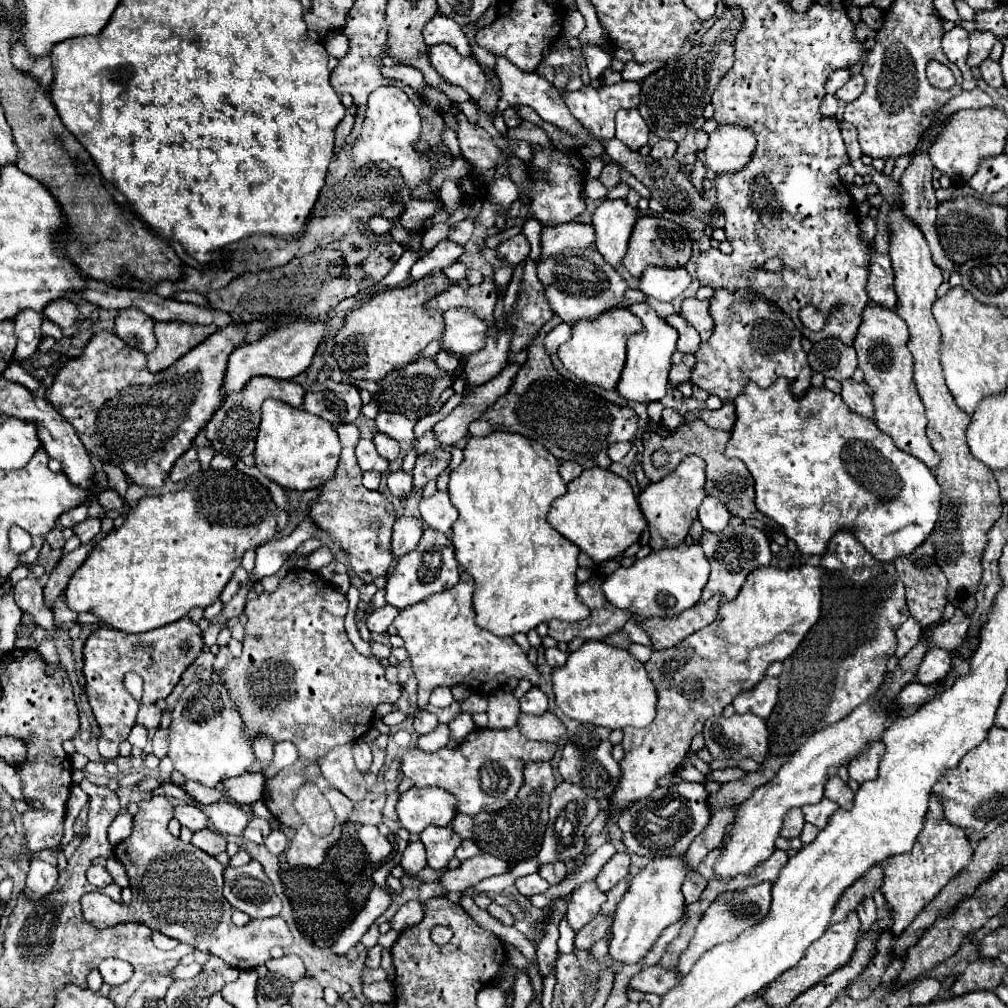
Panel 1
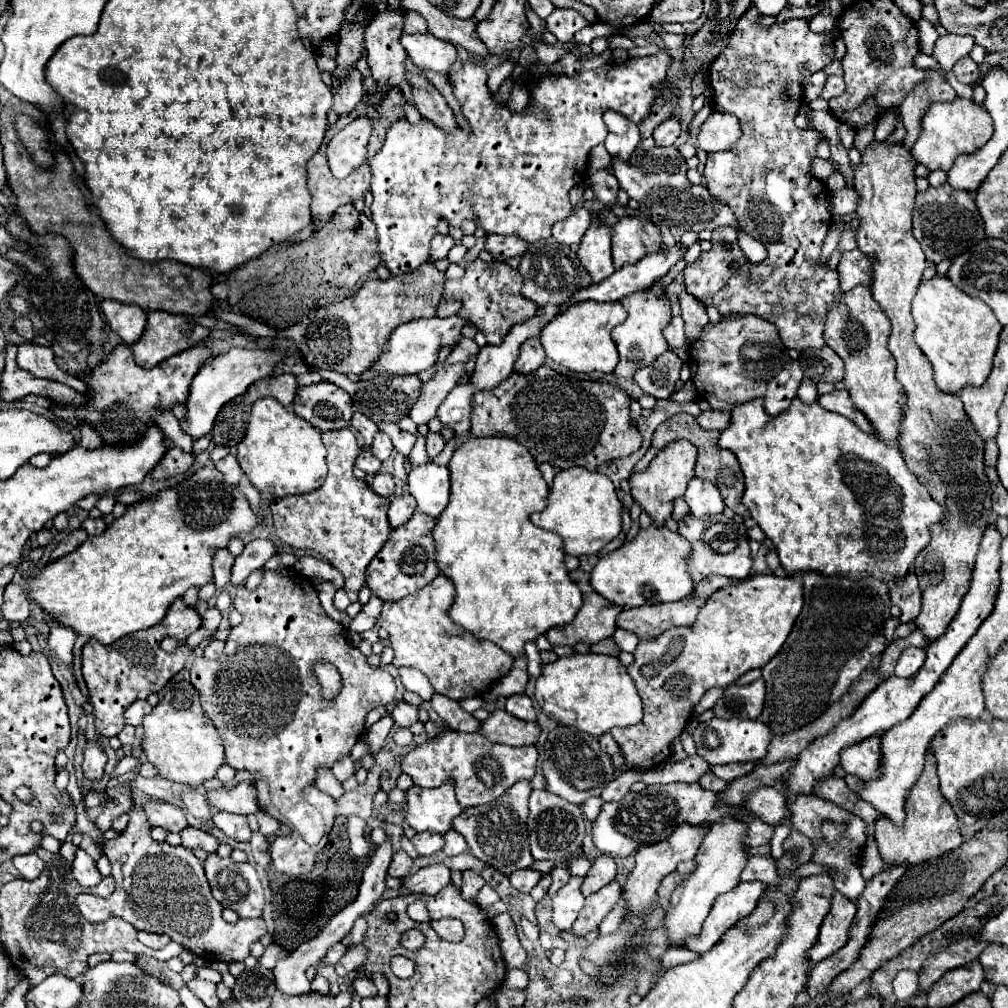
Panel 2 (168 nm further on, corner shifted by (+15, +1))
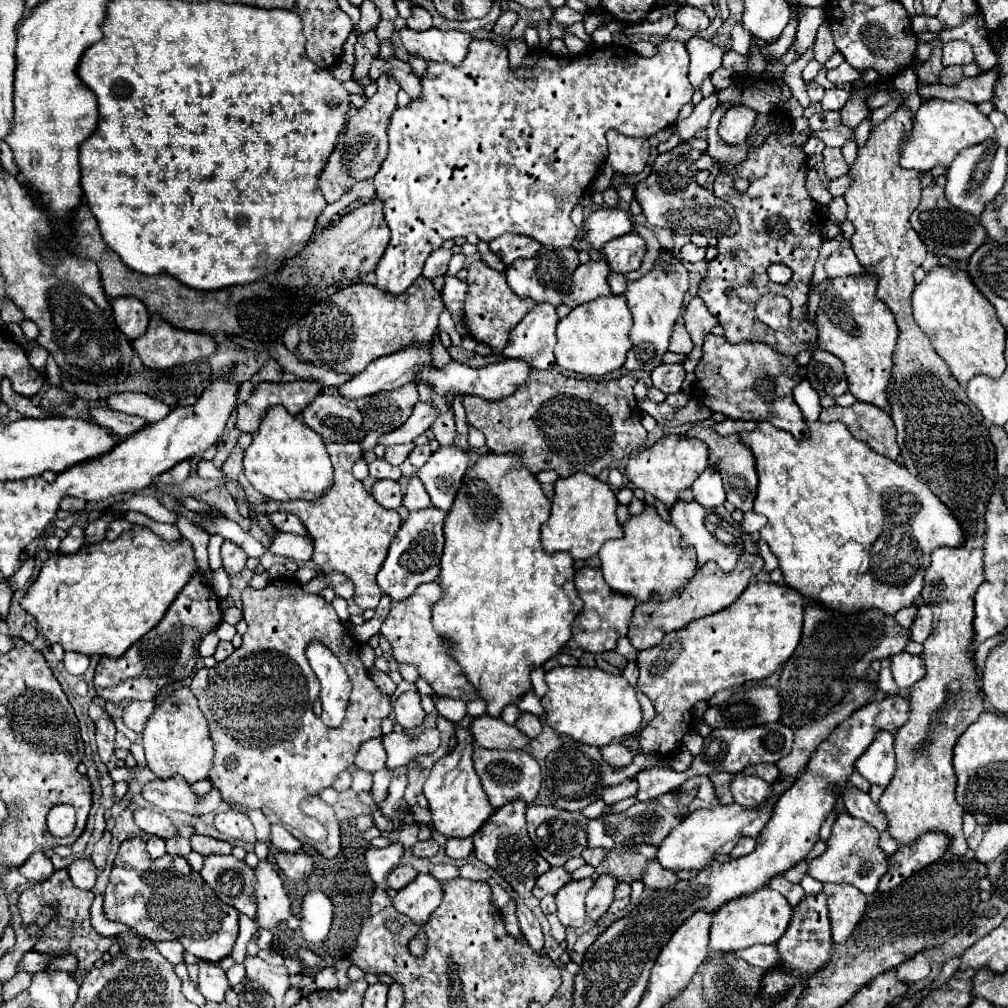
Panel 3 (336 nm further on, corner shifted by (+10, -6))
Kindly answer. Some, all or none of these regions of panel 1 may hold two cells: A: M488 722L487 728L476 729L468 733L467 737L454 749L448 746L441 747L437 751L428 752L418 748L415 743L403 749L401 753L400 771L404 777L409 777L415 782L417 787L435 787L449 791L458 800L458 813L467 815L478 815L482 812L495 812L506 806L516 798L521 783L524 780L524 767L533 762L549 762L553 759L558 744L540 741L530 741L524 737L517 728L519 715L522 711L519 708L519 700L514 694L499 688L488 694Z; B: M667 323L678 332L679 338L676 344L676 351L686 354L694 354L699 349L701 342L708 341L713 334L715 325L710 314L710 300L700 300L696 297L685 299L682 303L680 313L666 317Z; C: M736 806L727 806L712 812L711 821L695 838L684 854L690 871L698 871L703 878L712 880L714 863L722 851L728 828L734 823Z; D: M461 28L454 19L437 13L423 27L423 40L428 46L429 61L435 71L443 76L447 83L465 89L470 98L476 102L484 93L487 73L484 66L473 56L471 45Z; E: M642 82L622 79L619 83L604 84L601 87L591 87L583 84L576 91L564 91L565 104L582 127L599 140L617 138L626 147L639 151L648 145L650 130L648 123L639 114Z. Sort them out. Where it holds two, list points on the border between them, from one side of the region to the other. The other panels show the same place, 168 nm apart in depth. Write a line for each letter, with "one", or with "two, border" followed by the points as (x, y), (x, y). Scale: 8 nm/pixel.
A: two, border (516, 726), (502, 729), (487, 728)
B: two, border (679, 314), (696, 330), (702, 341)
C: two, border (720, 847), (711, 850), (698, 863), (696, 869)
D: two, border (428, 46), (438, 42), (446, 42), (460, 54), (472, 56)
E: two, border (637, 109), (622, 108), (615, 115), (616, 137)

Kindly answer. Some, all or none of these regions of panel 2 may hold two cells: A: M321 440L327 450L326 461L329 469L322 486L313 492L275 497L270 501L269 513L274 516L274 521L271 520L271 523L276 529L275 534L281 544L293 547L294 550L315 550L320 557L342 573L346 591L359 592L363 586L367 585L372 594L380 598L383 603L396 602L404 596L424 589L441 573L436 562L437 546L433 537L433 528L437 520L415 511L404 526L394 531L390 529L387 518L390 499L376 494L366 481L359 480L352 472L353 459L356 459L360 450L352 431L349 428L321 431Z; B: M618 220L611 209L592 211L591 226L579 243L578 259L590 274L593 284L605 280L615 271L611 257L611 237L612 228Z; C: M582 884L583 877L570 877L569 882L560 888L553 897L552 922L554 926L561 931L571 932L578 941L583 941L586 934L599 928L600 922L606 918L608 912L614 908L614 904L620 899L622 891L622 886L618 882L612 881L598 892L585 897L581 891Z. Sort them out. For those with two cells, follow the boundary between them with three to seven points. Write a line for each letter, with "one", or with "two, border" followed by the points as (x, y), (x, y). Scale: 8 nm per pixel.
A: two, border (392, 530), (379, 551), (367, 565), (365, 570), (366, 584)
B: one
C: two, border (585, 897), (583, 905), (577, 913), (571, 928), (568, 930)

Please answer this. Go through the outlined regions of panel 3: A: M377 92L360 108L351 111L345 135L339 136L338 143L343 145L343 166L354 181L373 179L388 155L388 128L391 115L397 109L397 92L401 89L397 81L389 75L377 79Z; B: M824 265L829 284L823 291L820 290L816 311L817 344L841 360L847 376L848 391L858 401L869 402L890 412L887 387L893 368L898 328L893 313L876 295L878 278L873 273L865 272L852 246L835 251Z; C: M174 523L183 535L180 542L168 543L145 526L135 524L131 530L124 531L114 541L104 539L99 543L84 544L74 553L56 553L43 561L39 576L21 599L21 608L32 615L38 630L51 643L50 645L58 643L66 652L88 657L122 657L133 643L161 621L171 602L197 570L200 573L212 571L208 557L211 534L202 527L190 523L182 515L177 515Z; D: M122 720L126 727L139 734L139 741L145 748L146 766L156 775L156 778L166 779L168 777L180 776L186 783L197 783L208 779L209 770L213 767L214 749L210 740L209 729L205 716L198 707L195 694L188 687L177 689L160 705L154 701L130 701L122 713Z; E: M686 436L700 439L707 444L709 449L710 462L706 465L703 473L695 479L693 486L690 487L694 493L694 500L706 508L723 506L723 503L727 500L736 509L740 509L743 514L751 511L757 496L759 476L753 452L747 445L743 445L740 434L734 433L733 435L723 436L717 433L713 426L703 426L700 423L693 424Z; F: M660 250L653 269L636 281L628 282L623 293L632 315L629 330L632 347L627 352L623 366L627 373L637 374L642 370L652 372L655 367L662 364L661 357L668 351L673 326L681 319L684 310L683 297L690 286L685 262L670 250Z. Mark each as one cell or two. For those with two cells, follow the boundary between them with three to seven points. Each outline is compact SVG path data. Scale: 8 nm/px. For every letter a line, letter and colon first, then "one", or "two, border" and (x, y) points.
A: one
B: two, border (864, 272), (855, 275), (847, 274), (844, 276), (828, 277)
C: two, border (183, 538), (188, 540), (193, 549), (194, 561), (198, 569)
D: two, border (155, 705), (146, 720), (139, 735)
E: two, border (709, 463), (711, 462), (720, 474), (726, 499)
F: one

